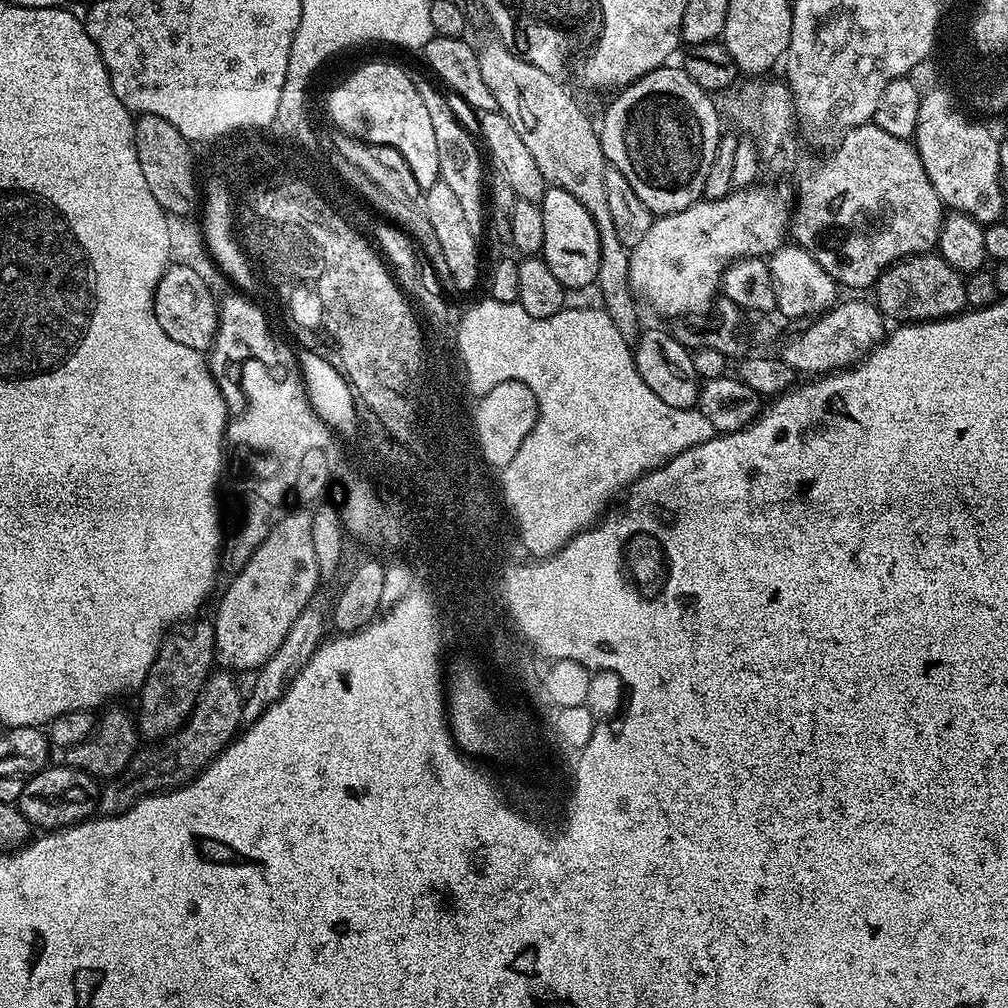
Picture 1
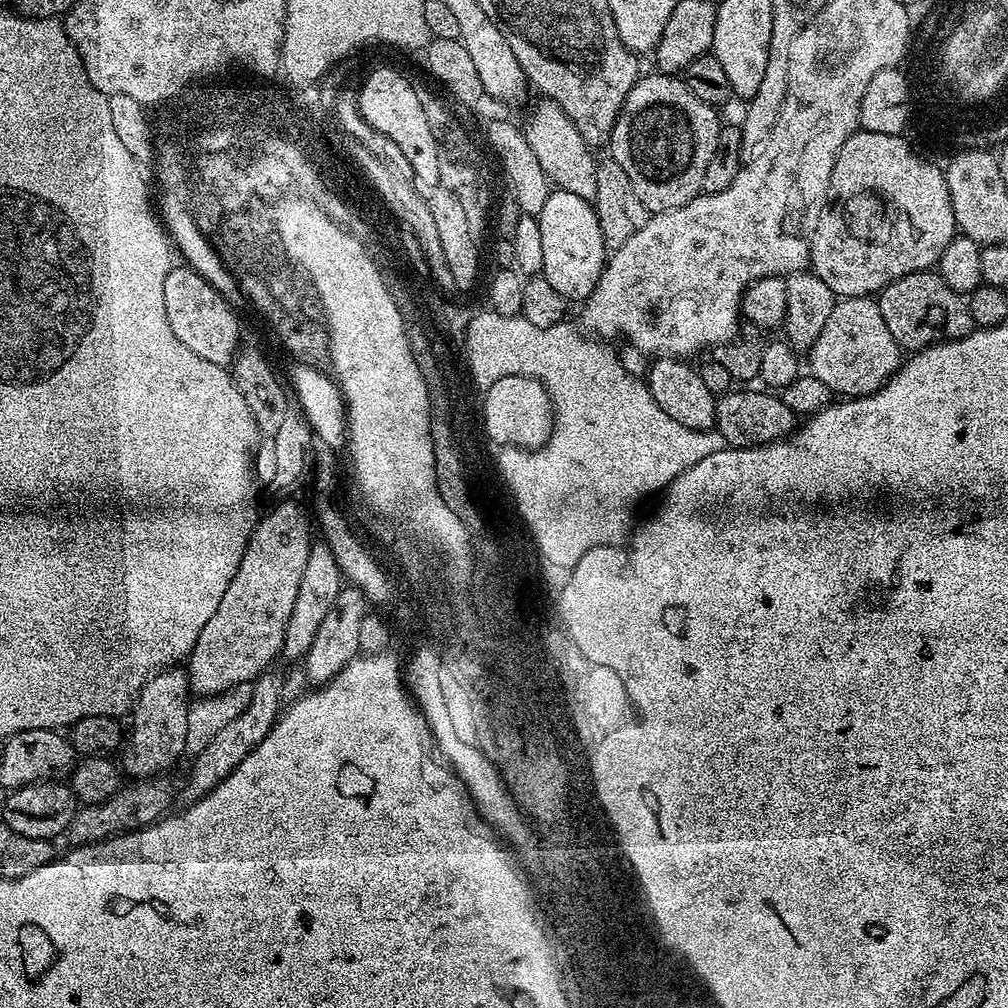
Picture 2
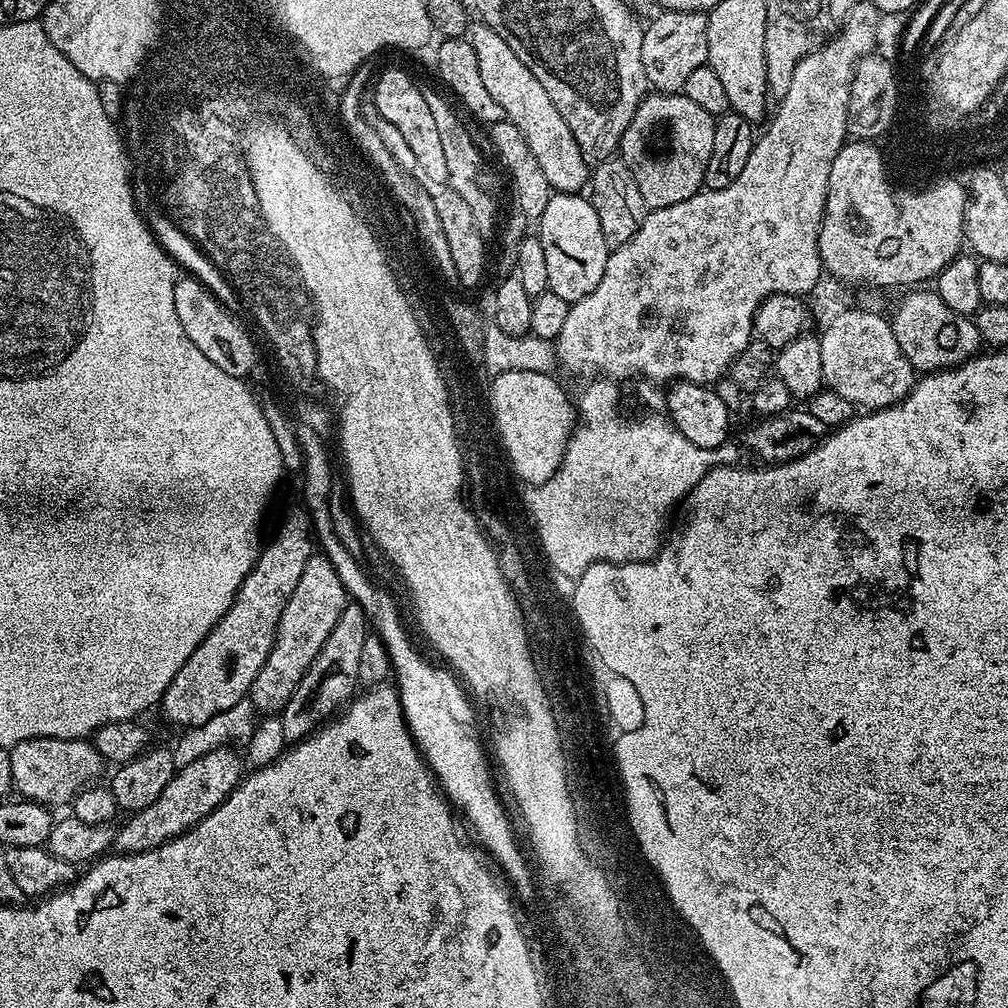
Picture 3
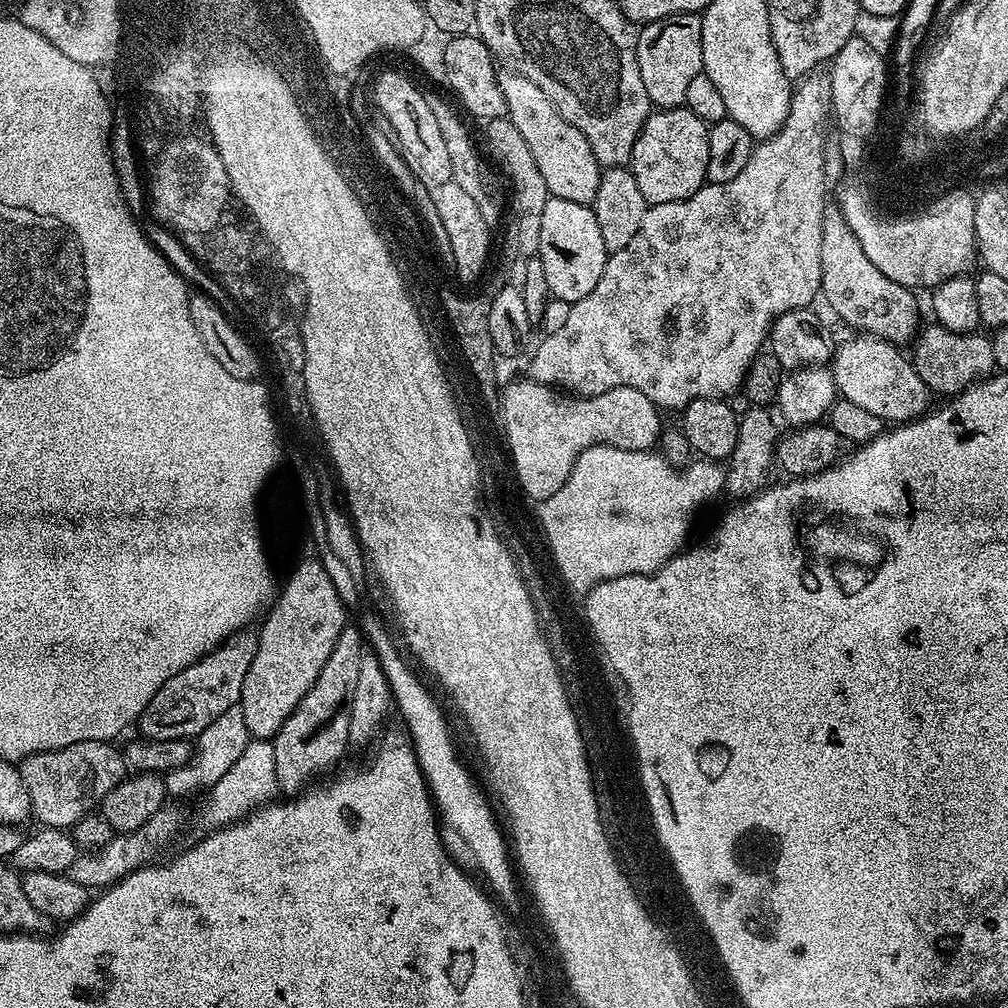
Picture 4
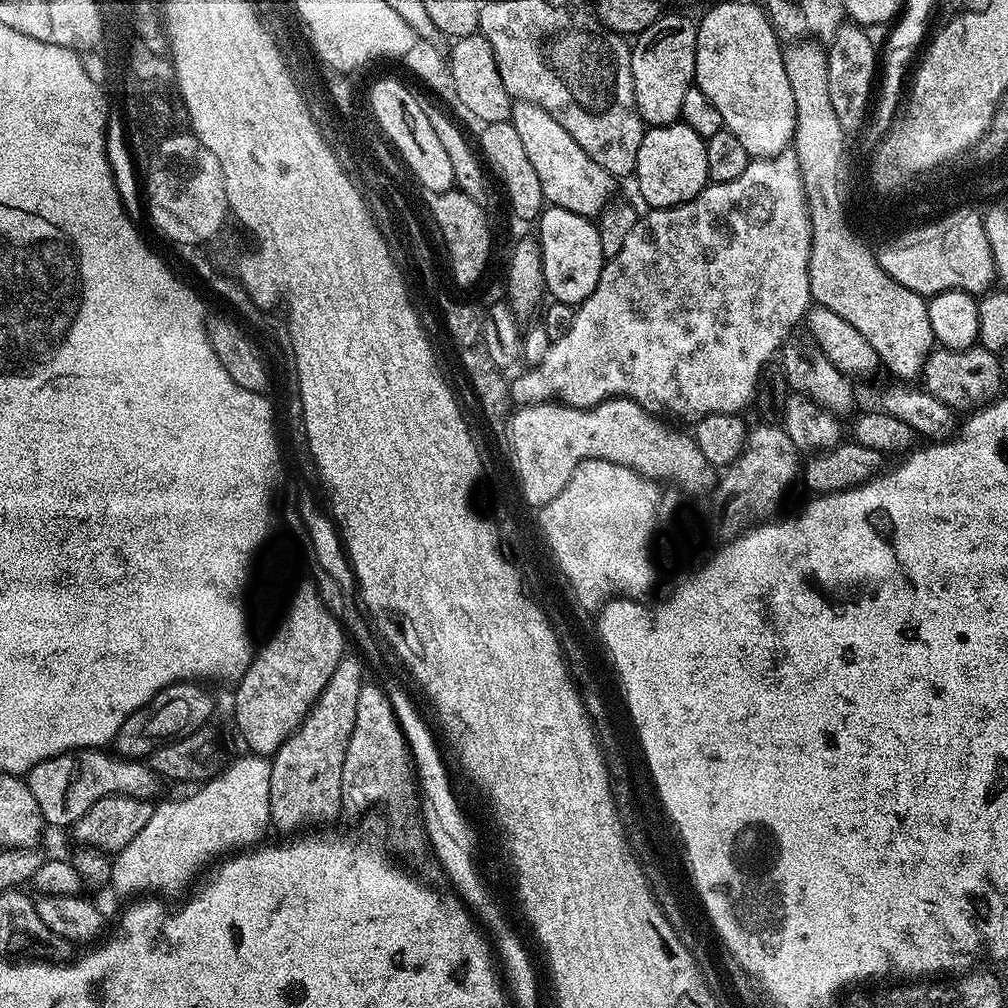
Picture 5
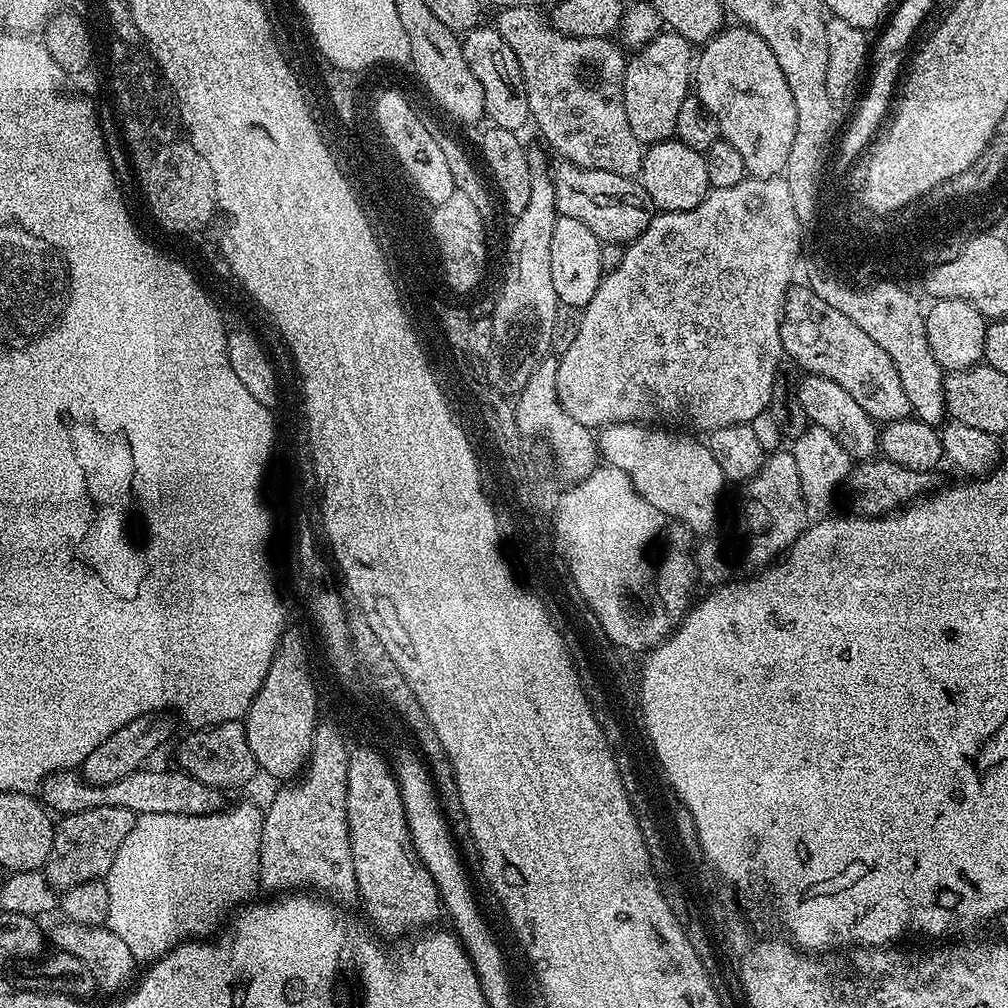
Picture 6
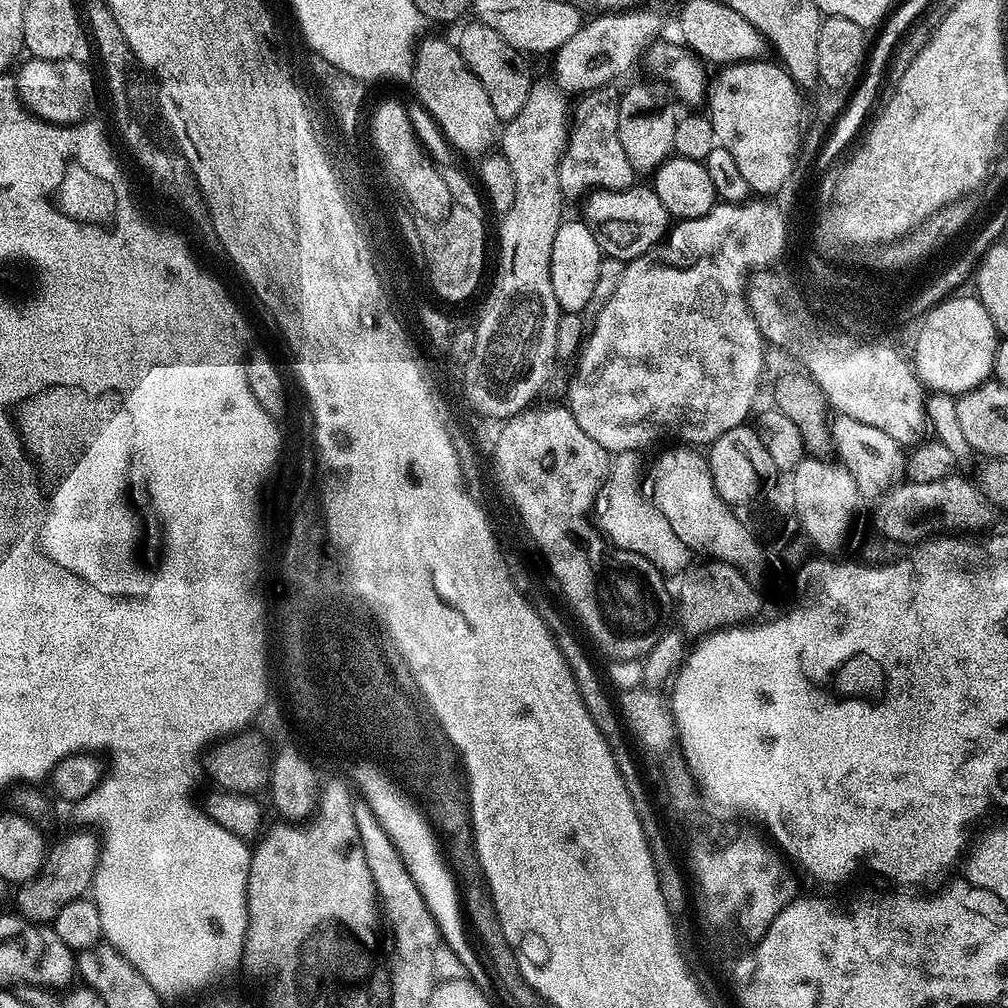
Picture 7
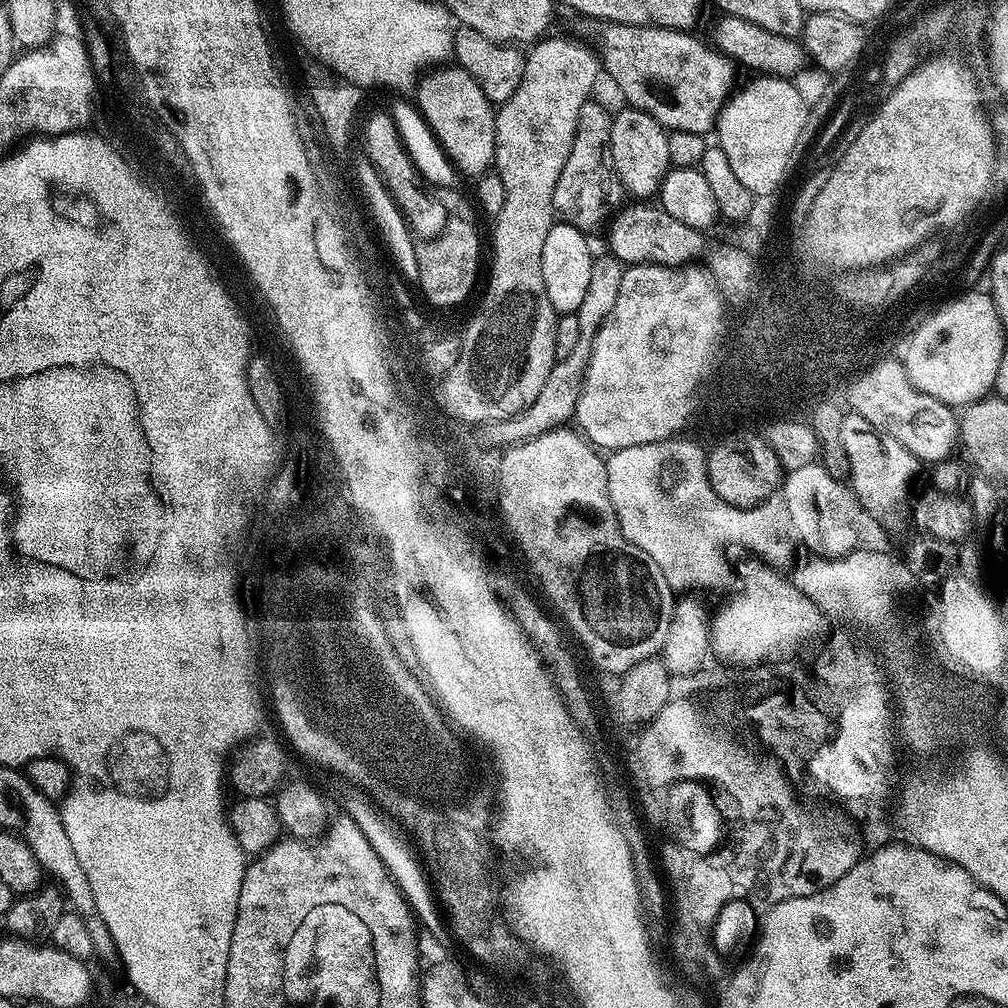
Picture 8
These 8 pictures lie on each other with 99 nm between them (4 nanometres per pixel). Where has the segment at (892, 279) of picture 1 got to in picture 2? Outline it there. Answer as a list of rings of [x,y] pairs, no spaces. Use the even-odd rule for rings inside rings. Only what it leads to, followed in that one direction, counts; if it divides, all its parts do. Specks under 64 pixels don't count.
[[[936,270],[906,274],[901,280],[888,284],[879,293],[878,303],[886,326],[890,326],[890,334],[894,334],[904,350],[919,350],[945,340],[961,340],[974,331],[969,301],[961,293],[950,290]]]

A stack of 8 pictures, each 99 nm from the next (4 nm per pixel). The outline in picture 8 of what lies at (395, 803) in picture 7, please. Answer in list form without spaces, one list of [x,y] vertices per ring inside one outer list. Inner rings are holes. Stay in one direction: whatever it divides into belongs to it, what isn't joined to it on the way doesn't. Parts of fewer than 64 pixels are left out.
[[[348,788],[348,792],[344,792],[344,794],[345,797],[341,797],[341,800],[344,800],[343,815],[354,818],[354,822],[358,822],[358,830],[362,830],[362,834],[366,834],[366,842],[370,842],[370,846],[378,854],[381,865],[386,869],[391,883],[398,889],[403,903],[407,907],[408,904],[412,907],[413,914],[424,923],[425,930],[438,943],[452,944],[454,940],[453,935],[449,931],[445,917],[442,915],[442,908],[438,903],[437,893],[434,891],[429,877],[427,875],[424,877],[424,872],[426,874],[425,865],[421,863],[418,856],[418,861],[416,861],[416,856],[408,849],[407,842],[395,832],[394,829],[396,828],[391,823],[382,818],[379,809],[369,805],[369,800],[365,796],[360,796],[360,792],[352,792],[352,788]]]

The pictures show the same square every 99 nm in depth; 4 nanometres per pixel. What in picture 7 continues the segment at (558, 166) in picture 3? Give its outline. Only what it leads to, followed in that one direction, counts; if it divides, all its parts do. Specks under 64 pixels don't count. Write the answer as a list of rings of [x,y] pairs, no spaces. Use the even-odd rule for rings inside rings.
[[[655,187],[598,188],[583,197],[584,225],[594,234],[601,253],[625,262],[646,254],[655,244],[664,239],[670,217],[666,206],[658,198]]]

